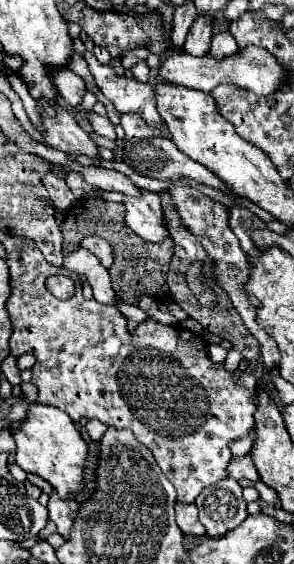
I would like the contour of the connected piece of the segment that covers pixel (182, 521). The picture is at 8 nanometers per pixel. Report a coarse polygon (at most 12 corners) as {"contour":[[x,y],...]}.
{"contour":[[177,503],[177,525],[185,535],[203,537],[195,505]]}

